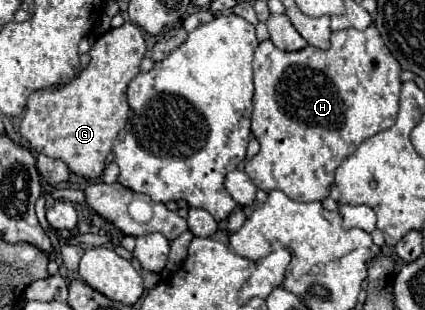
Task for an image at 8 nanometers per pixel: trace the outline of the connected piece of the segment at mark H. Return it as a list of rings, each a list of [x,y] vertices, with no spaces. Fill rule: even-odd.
[[[369,25],[365,31],[357,31],[353,27],[331,31],[327,51],[307,45],[305,49],[289,53],[277,49],[271,41],[263,41],[255,51],[253,71],[255,97],[251,131],[261,149],[251,161],[247,161],[245,173],[257,185],[257,189],[279,189],[295,201],[323,201],[329,197],[335,169],[343,163],[343,159],[353,155],[365,139],[389,129],[397,119],[401,65],[385,47],[375,25]]]

